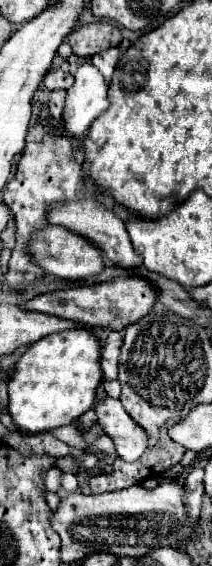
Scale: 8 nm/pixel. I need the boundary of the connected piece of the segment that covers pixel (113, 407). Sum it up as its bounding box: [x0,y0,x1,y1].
[94,398,146,462]

